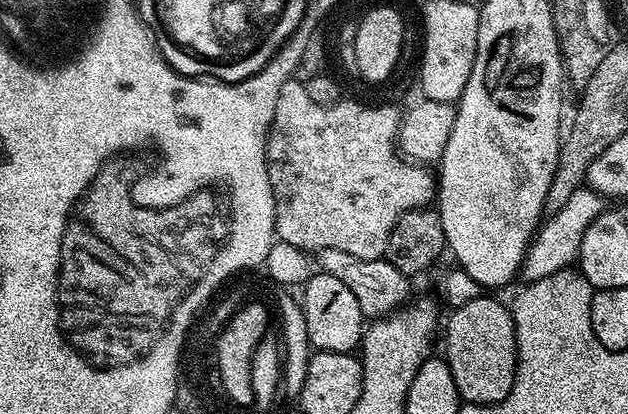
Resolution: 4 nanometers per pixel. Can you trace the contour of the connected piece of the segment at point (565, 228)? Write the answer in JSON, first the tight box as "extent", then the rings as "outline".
{"extent":[518,186,605,285],"outline":[[[581,186],[573,194],[569,194],[569,202],[557,210],[557,214],[547,216],[540,223],[535,239],[527,248],[527,257],[523,259],[523,267],[519,269],[518,279],[524,285],[537,282],[541,278],[549,278],[549,274],[557,274],[561,270],[571,268],[579,259],[581,238],[585,238],[585,230],[605,210],[604,197],[589,186]]]}

